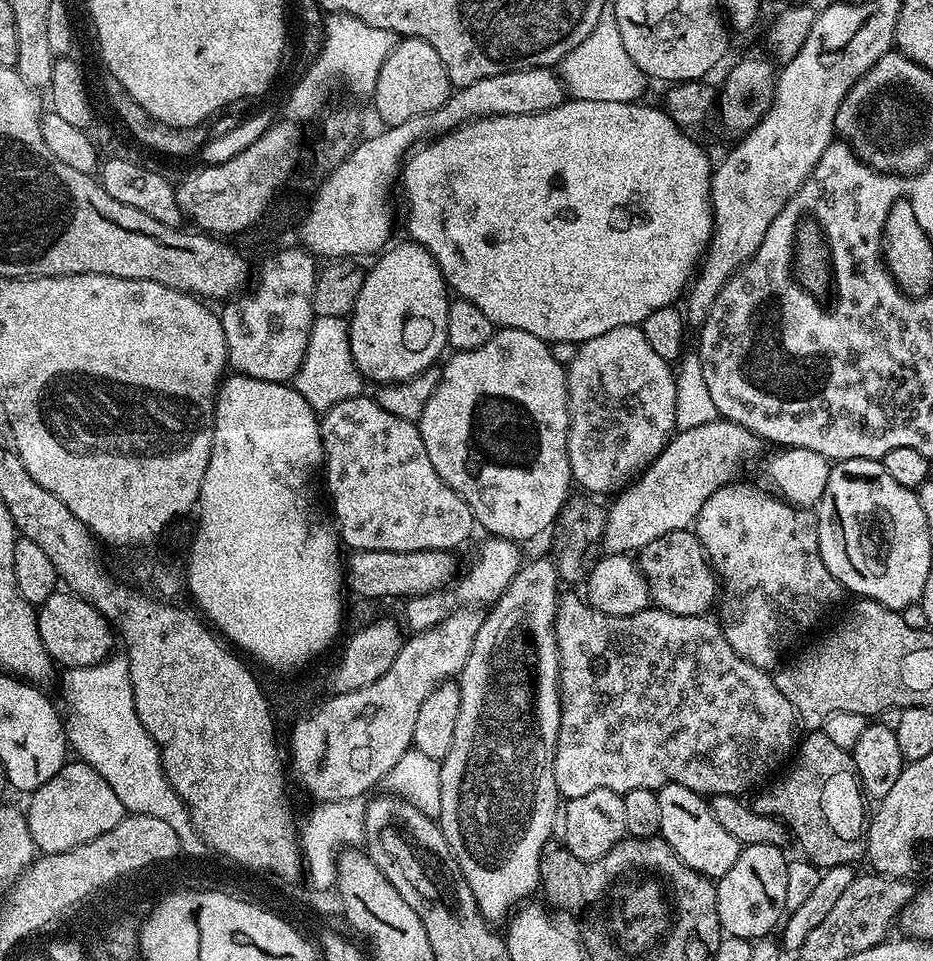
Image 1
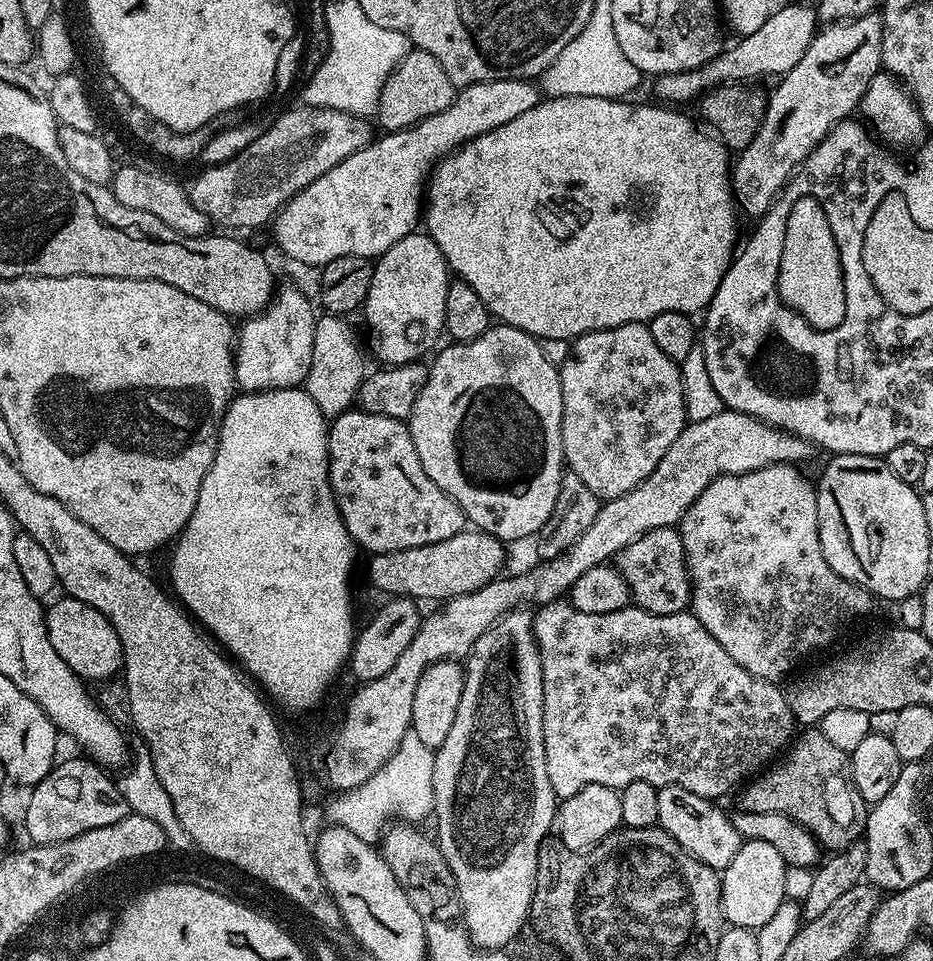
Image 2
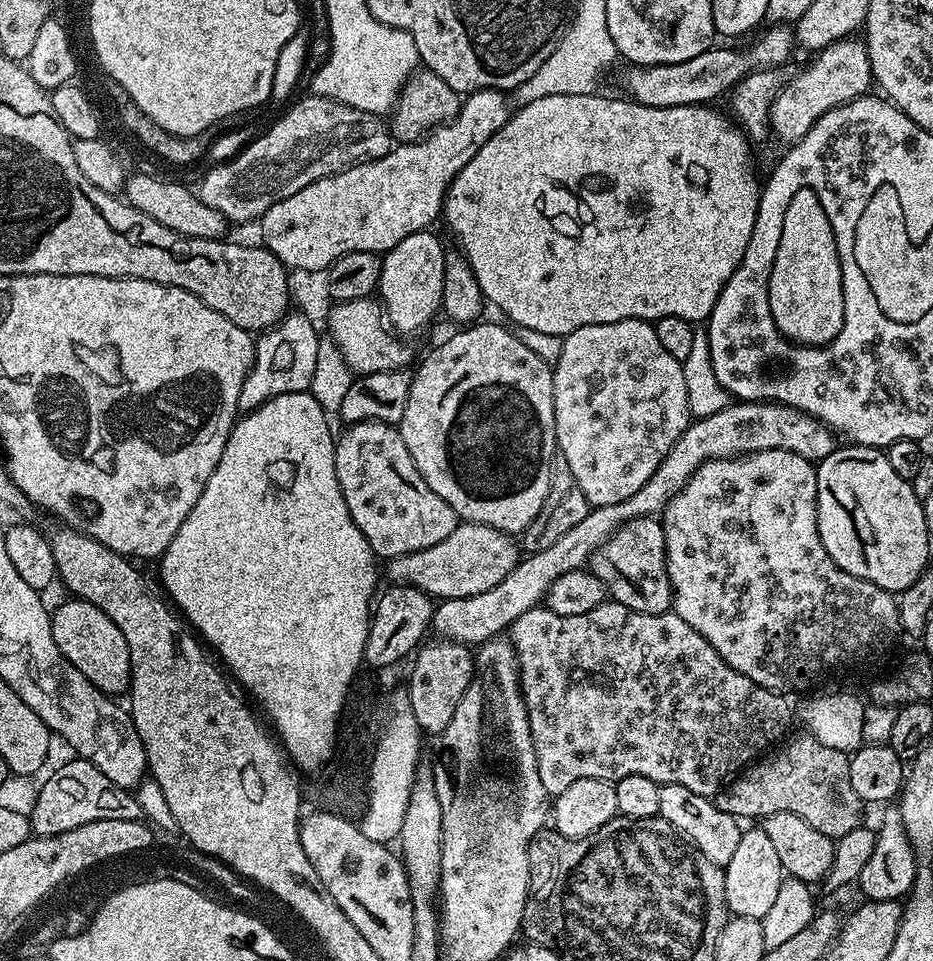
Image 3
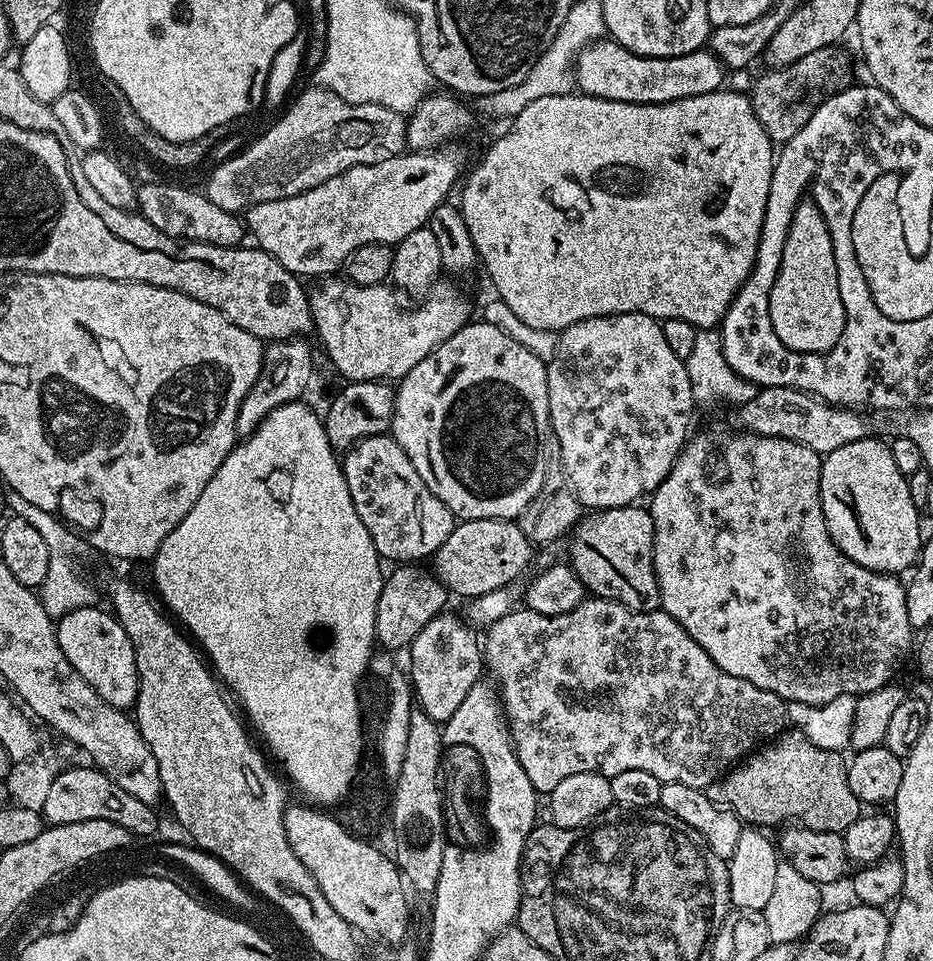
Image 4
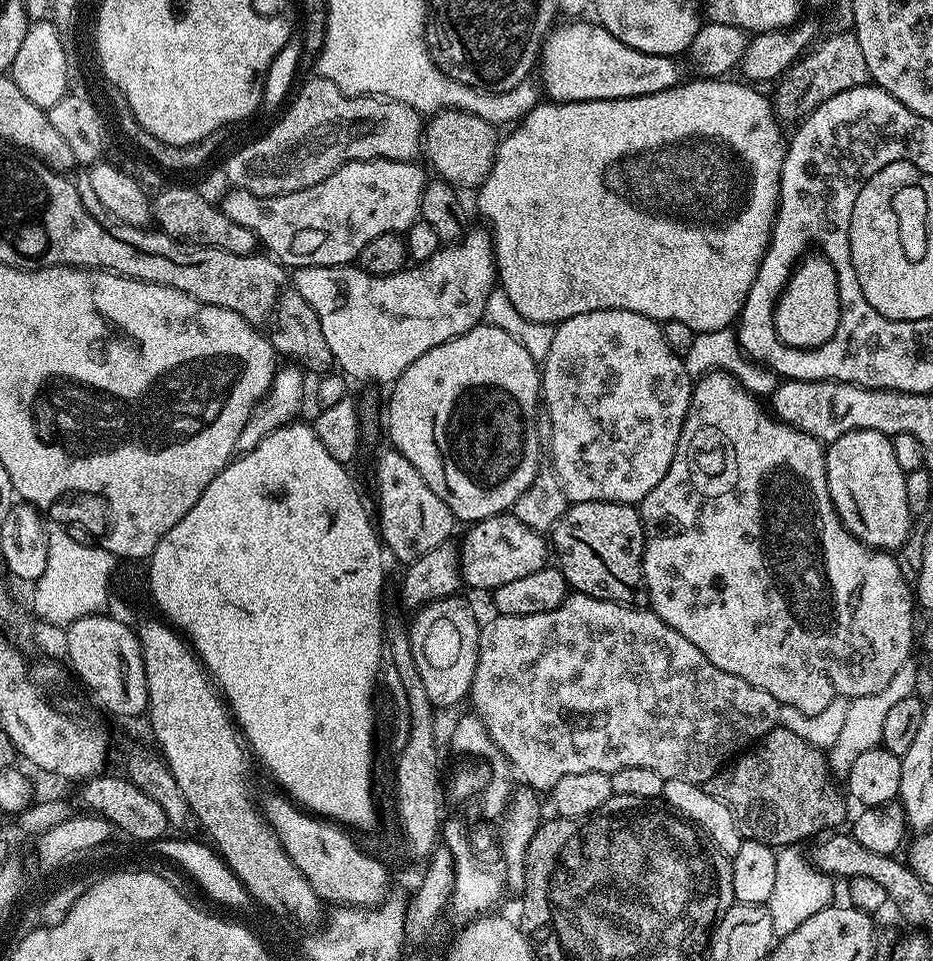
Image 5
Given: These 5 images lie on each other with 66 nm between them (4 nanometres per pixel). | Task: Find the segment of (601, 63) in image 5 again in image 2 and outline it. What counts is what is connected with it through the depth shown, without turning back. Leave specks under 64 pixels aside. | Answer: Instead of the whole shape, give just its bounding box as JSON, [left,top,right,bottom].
[655,4,818,104]

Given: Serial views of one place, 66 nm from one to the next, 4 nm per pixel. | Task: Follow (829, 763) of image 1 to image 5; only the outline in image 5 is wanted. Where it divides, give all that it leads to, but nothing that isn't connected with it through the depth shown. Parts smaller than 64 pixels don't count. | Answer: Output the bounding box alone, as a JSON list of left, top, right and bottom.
[702,726,849,846]

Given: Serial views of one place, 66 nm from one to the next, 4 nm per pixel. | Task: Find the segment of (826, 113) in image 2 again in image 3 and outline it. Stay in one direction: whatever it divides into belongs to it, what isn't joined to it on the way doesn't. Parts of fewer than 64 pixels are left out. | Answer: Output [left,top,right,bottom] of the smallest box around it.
[771,39,873,144]

